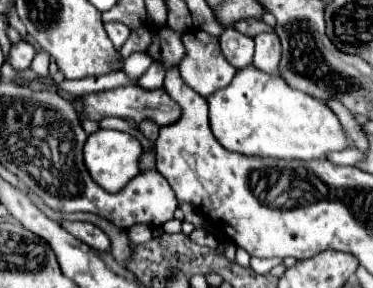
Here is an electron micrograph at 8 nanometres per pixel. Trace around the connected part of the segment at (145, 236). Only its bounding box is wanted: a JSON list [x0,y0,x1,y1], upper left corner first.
[127,224,153,244]

